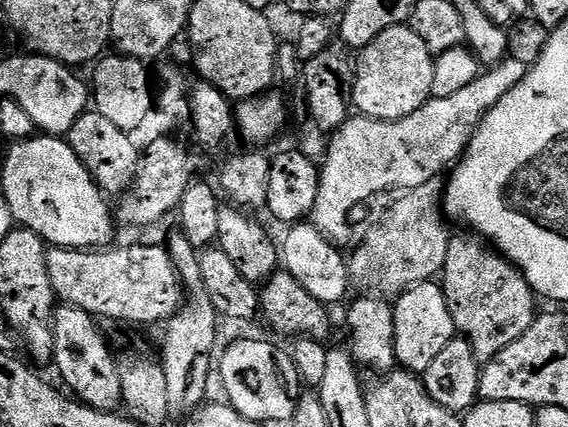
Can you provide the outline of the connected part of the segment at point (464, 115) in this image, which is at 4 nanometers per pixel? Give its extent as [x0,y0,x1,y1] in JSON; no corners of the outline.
[310,56,529,247]

